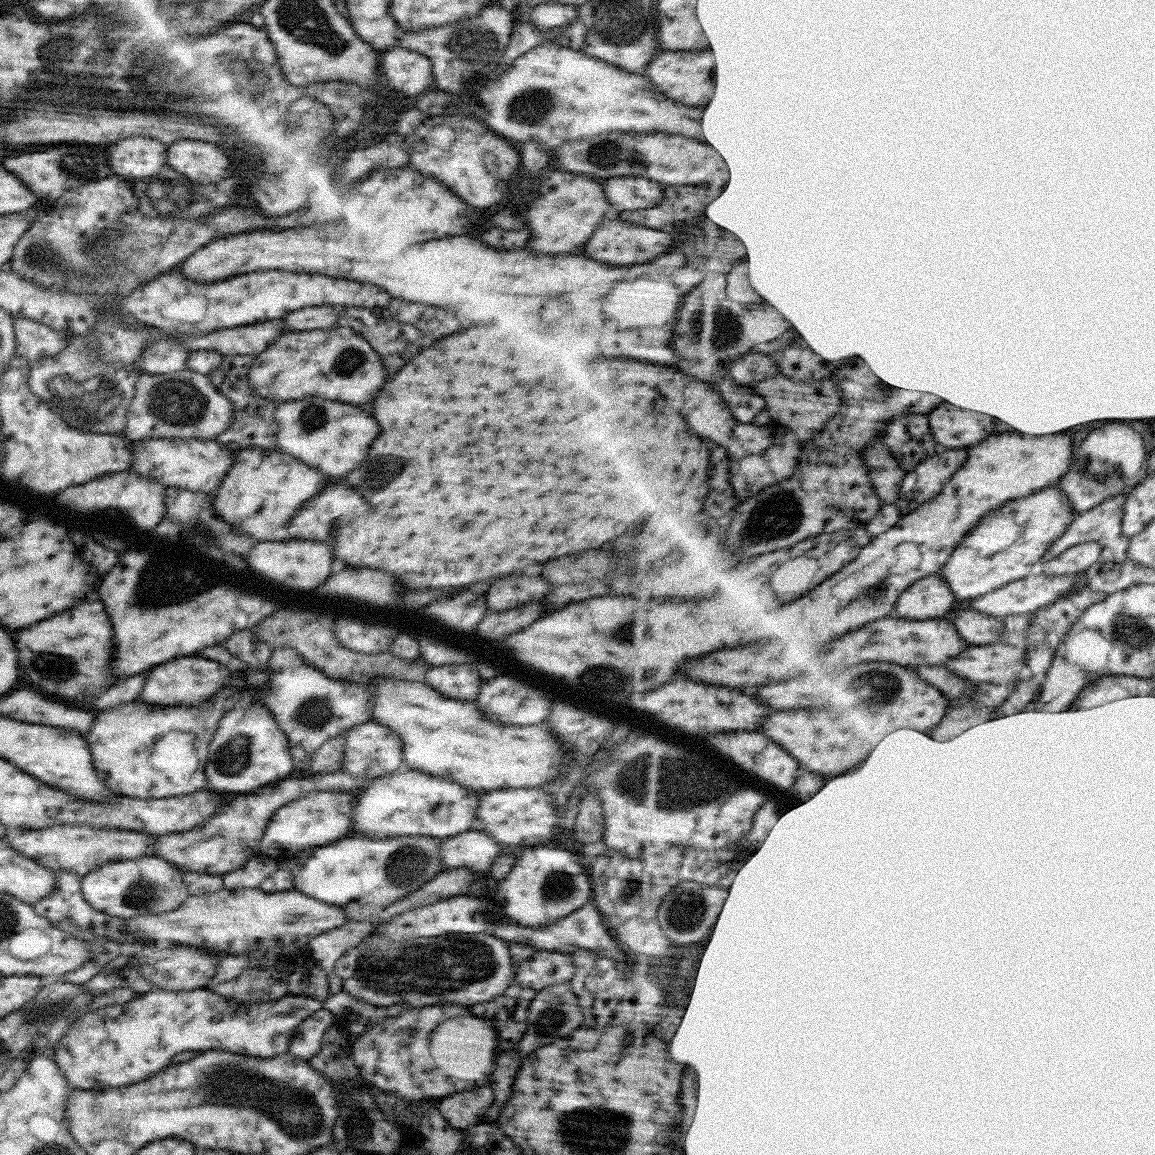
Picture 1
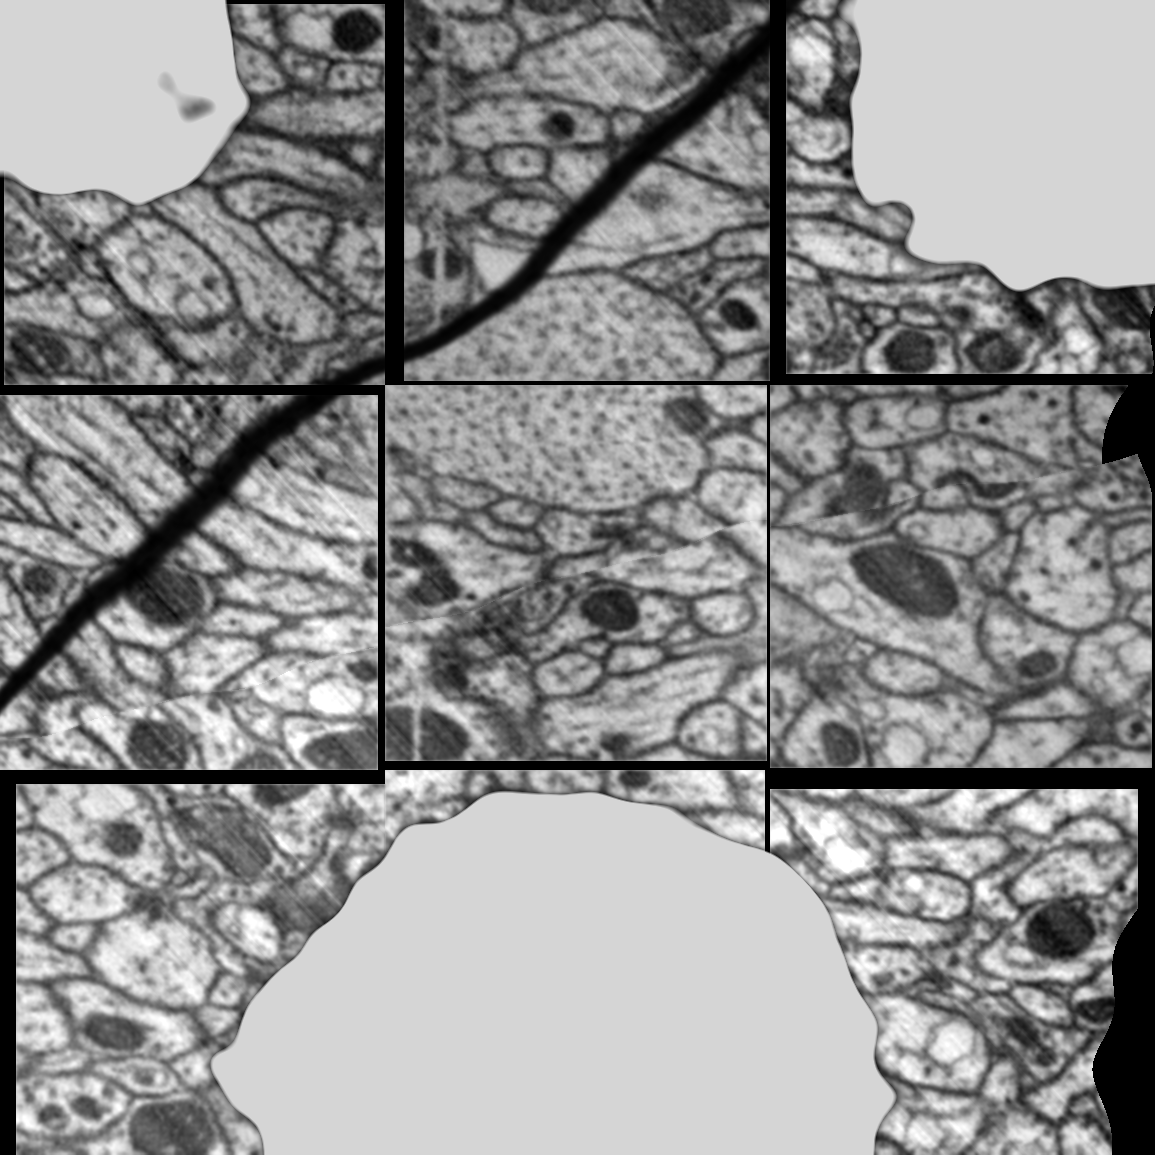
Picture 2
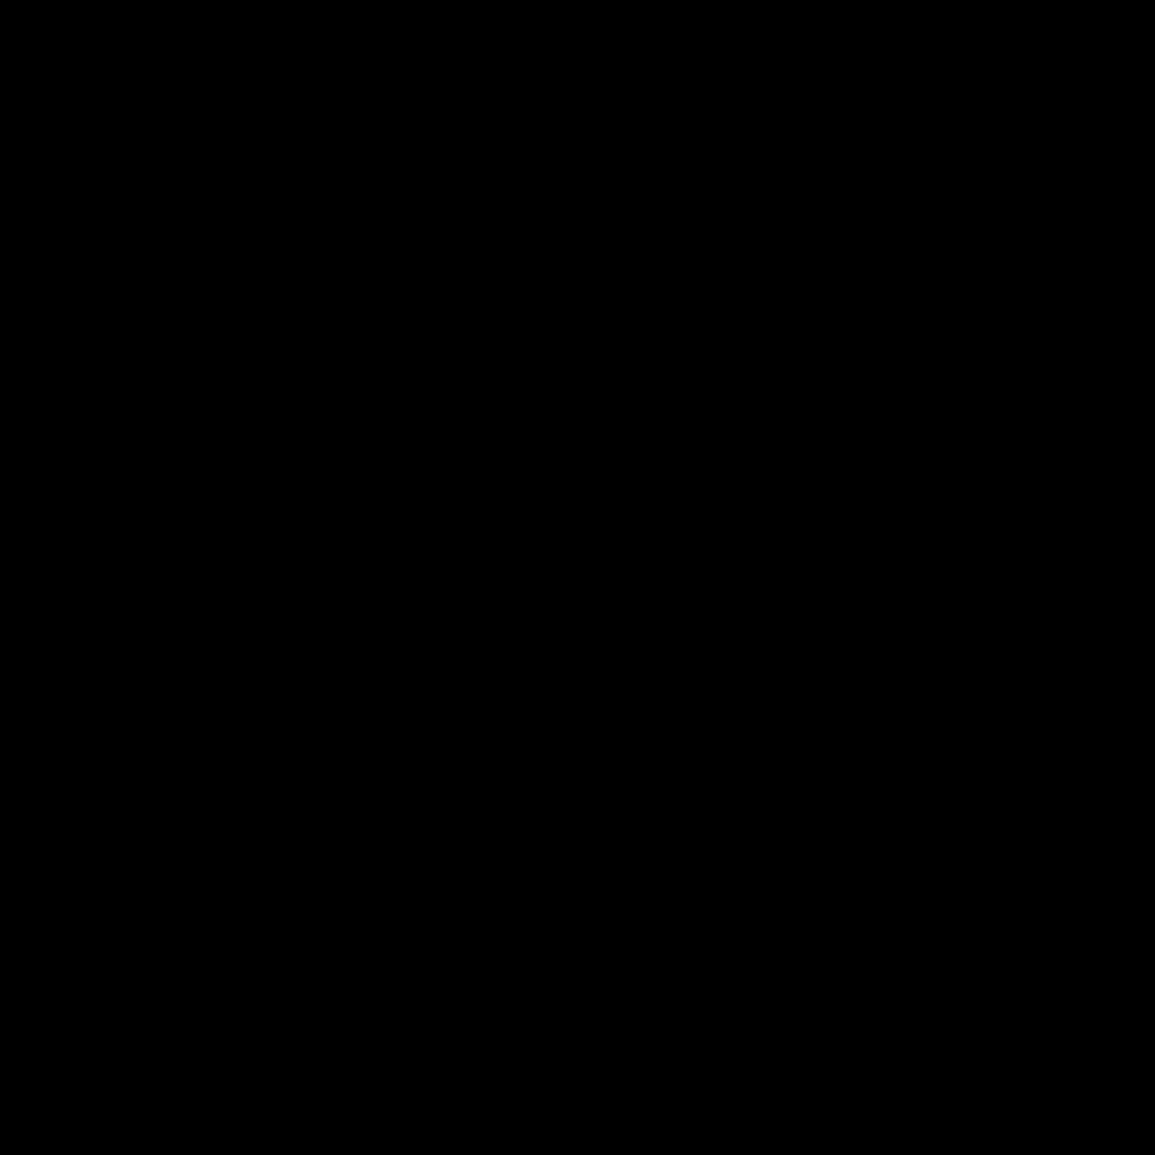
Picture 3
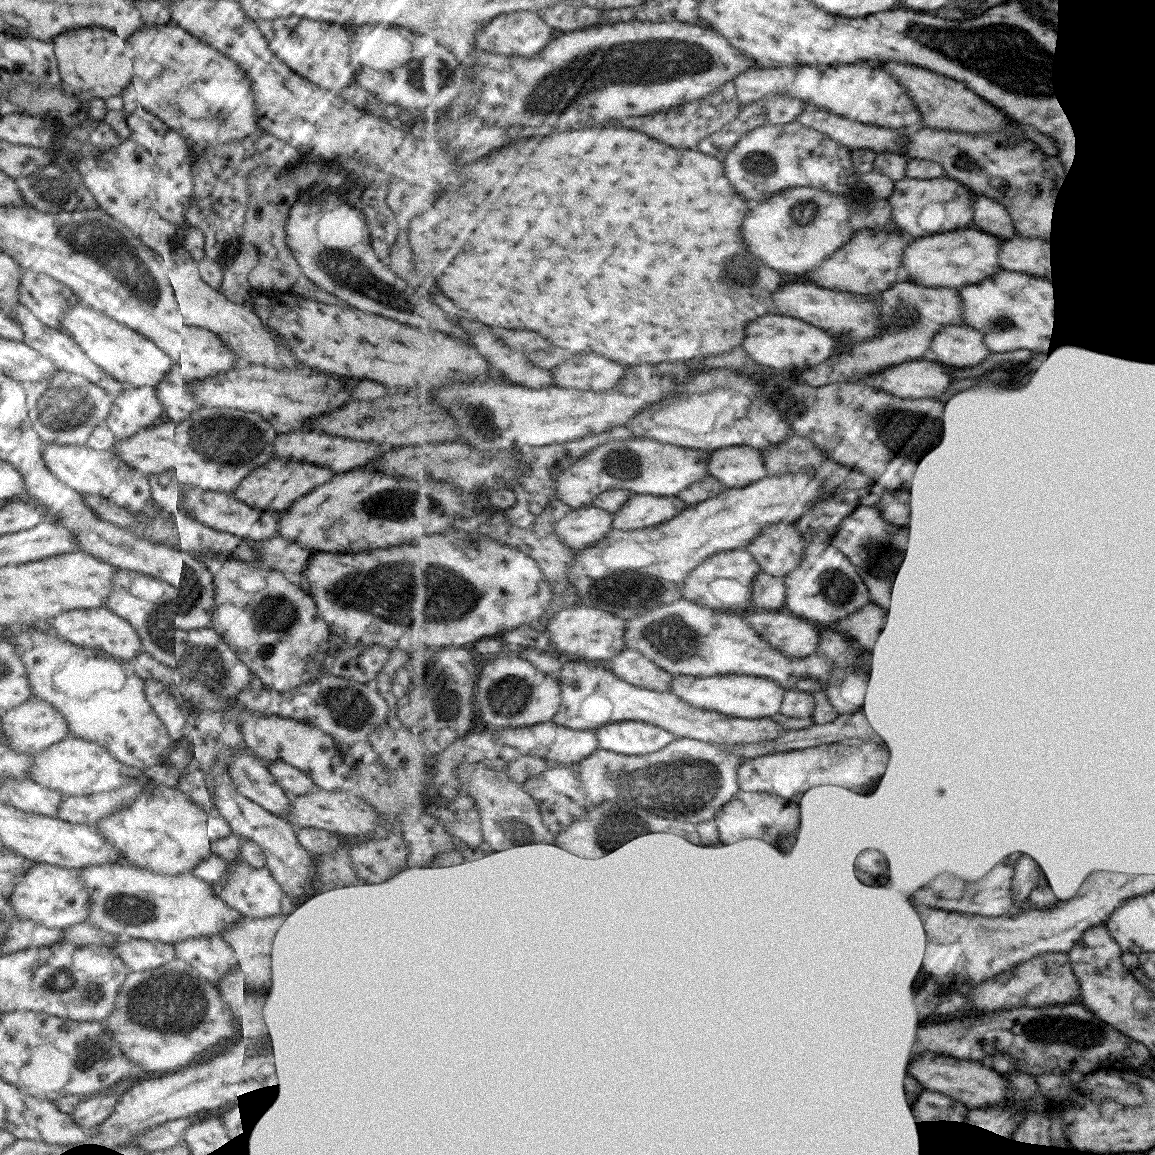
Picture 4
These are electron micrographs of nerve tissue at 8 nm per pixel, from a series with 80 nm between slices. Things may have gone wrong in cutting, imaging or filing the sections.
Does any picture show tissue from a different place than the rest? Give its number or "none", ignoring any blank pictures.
none

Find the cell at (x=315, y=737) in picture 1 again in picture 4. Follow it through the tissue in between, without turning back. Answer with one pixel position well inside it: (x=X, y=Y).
(x=782, y=549)

